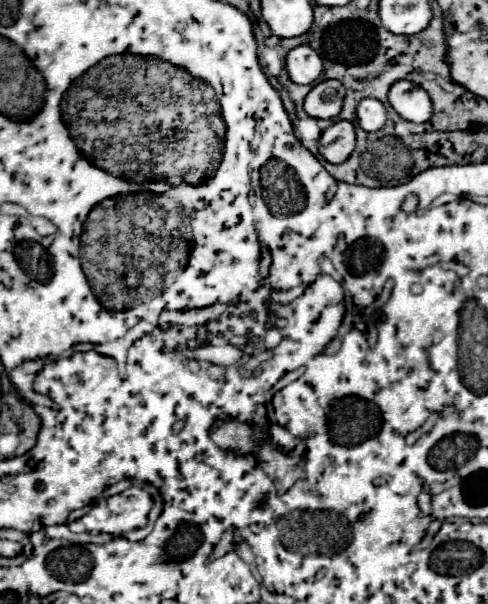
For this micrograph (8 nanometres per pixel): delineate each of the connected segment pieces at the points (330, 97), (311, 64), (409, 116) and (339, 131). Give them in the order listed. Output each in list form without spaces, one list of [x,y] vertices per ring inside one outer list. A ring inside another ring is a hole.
[[[324,80],[308,92],[304,100],[304,112],[312,118],[334,118],[342,108],[342,100],[344,86],[338,80]]]
[[[298,46],[286,56],[286,72],[296,84],[314,84],[322,72],[322,60],[310,46]]]
[[[398,80],[388,90],[390,106],[410,122],[426,122],[432,116],[430,96],[410,80]]]
[[[346,120],[334,122],[332,126],[328,126],[322,136],[320,136],[320,148],[318,152],[322,154],[322,158],[330,164],[342,164],[344,160],[348,160],[348,156],[354,150],[354,126]]]

